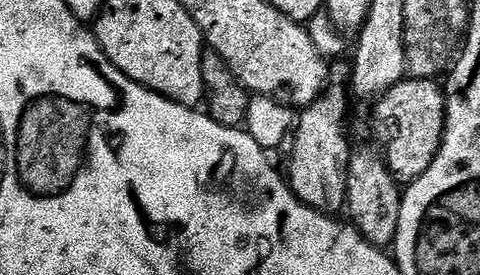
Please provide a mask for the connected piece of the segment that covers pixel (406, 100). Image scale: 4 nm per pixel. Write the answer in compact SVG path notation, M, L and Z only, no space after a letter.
M405 79L399 81L389 93L375 102L372 113L372 129L380 140L379 148L388 163L388 170L401 186L417 181L434 163L444 138L443 88L432 79Z

